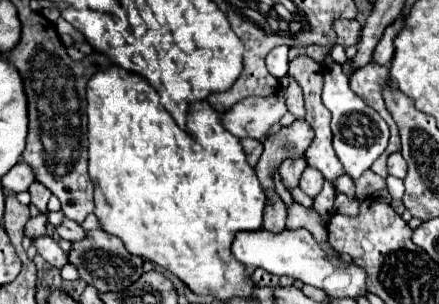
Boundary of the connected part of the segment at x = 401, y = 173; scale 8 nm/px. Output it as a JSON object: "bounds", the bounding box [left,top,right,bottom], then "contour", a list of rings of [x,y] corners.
{"bounds":[388,152,406,178],"contour":[[[394,152],[390,158],[388,158],[388,172],[392,176],[398,176],[398,178],[404,178],[406,176],[406,160],[402,158],[400,152]]]}

